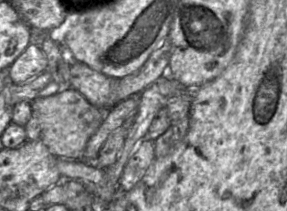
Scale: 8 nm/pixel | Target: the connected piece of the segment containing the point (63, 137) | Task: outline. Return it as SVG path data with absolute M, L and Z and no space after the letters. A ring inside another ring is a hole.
M69 87L48 96L37 96L31 103L32 113L41 124L41 140L58 159L83 160L90 137L102 123L105 112L92 105L79 91Z

